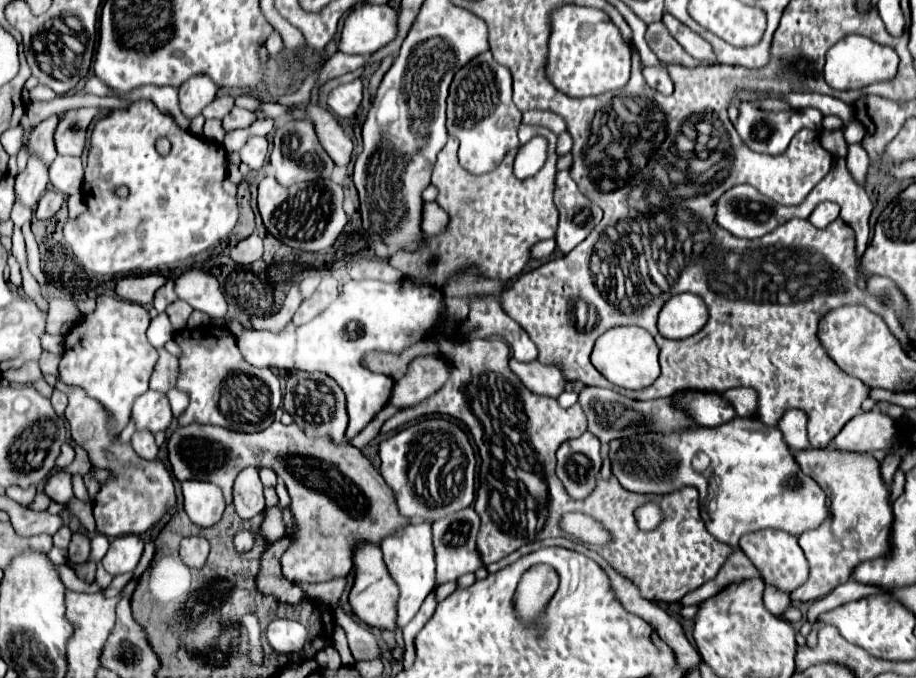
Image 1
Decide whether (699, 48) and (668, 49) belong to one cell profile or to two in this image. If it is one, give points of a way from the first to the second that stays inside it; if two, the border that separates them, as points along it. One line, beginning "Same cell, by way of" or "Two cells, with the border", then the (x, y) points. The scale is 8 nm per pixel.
Two cells, with the border (663, 23), (668, 29), (670, 36), (675, 38), (677, 43), (681, 44), (681, 47), (688, 54), (691, 54), (695, 59), (706, 62), (707, 65)

